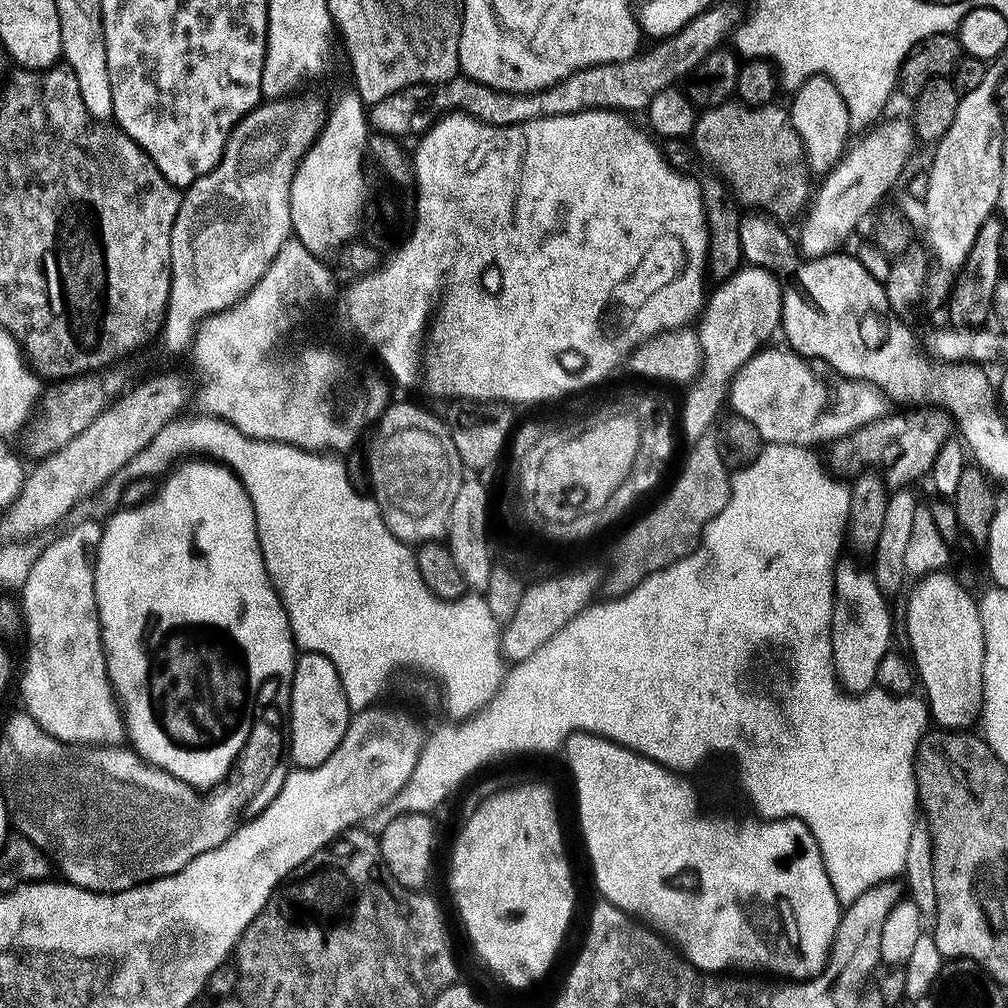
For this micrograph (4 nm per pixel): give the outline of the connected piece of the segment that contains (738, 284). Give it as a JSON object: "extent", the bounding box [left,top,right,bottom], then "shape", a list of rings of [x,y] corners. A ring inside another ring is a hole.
{"extent":[680,266,782,442],"shape":[[[742,266],[729,280],[719,281],[705,299],[704,310],[698,317],[700,328],[695,329],[696,341],[700,343],[700,374],[687,389],[688,397],[680,412],[680,424],[688,442],[702,439],[713,427],[721,415],[720,407],[725,407],[726,393],[736,371],[765,347],[781,327],[782,285],[776,280],[779,279],[764,268]]]}

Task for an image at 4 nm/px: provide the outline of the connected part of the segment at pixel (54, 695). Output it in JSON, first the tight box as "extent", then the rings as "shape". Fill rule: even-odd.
{"extent":[18,520,126,746],"shape":[[[81,520],[71,525],[73,528],[69,532],[61,534],[57,540],[46,543],[40,549],[40,556],[33,564],[33,568],[29,572],[23,587],[19,589],[18,601],[20,606],[20,614],[22,617],[22,633],[24,632],[24,640],[28,643],[28,649],[24,652],[24,673],[20,676],[20,700],[23,711],[30,714],[30,718],[34,718],[34,722],[38,722],[38,726],[42,726],[42,730],[46,730],[46,734],[50,734],[61,740],[64,744],[78,744],[81,746],[120,746],[125,743],[126,733],[124,731],[124,718],[122,709],[116,699],[116,693],[112,691],[112,683],[108,677],[108,667],[104,658],[104,643],[100,637],[100,619],[98,618],[98,606],[96,605],[96,595],[94,594],[94,582],[96,581],[96,569],[94,561],[96,559],[96,551],[100,545],[101,525],[94,520]]]}

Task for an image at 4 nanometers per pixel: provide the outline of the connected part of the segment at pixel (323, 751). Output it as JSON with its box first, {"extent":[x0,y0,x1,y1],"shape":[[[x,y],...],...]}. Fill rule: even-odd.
{"extent":[288,652,352,768],"shape":[[[303,652],[290,674],[290,700],[288,700],[288,756],[299,768],[316,768],[337,748],[345,736],[352,713],[342,690],[341,679],[334,664],[325,655]]]}

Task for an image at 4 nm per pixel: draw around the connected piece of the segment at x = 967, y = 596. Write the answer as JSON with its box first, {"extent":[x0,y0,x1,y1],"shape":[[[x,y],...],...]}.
{"extent":[906,570,985,730],"shape":[[[941,570],[939,572],[930,572],[925,576],[919,577],[913,584],[915,584],[908,596],[906,602],[906,636],[910,644],[910,660],[913,669],[916,673],[917,681],[920,682],[924,688],[926,698],[924,697],[926,707],[929,711],[929,717],[931,721],[937,727],[944,730],[964,730],[968,725],[974,724],[976,717],[981,713],[983,709],[983,696],[984,696],[984,664],[985,664],[985,636],[982,634],[982,622],[979,610],[979,603],[975,600],[975,597],[969,592],[963,589],[955,580],[955,577],[947,571]]]}

